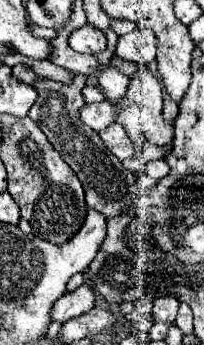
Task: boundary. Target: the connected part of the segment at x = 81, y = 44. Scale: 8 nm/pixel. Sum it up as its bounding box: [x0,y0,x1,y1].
[69,26,107,54]

